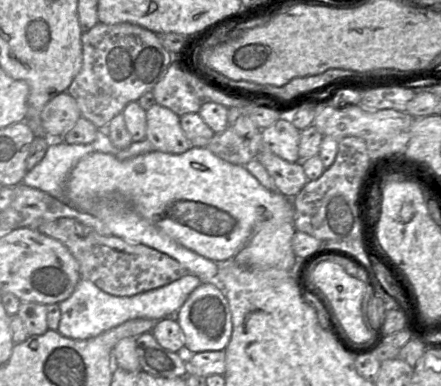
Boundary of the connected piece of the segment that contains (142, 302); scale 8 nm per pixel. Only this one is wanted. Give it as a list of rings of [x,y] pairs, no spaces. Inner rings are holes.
[[[187,274],[176,281],[133,296],[114,296],[99,289],[93,282],[81,278],[72,295],[58,303],[61,318],[57,331],[65,337],[86,340],[98,336],[122,323],[136,318],[159,321],[175,314],[191,292],[203,281],[194,274]]]

